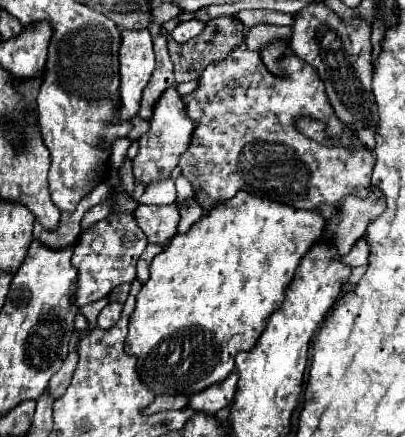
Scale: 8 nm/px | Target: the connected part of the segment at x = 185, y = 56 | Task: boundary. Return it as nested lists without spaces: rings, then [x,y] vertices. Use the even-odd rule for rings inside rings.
[[[218,16],[218,18],[208,20],[204,30],[198,36],[194,36],[190,42],[178,44],[170,38],[168,52],[174,62],[176,82],[190,82],[190,80],[200,78],[202,70],[206,70],[206,66],[210,66],[210,62],[220,62],[222,58],[226,58],[226,54],[230,54],[230,50],[234,50],[234,46],[238,46],[242,42],[242,36],[244,36],[242,26],[238,26],[234,22],[234,16]]]

